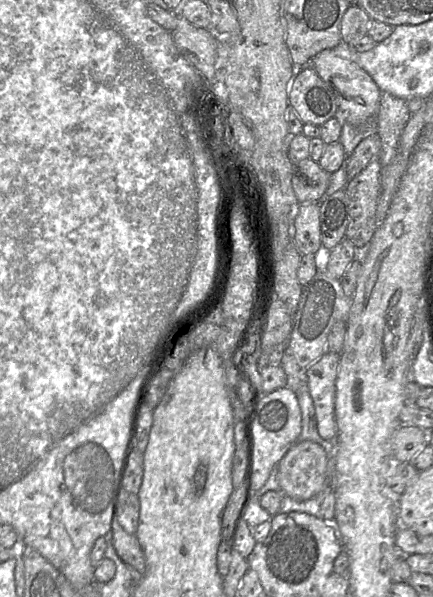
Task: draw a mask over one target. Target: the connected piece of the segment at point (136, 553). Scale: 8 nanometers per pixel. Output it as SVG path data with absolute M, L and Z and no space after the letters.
M114 517L111 524L111 532L112 532L112 543L114 549L116 550L117 555L119 558L125 563L129 564L138 570L140 573L144 574L146 568L146 559L142 547L136 537L135 534L129 534L120 526L117 518Z

